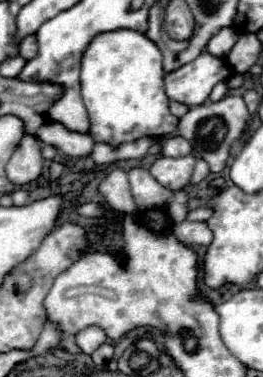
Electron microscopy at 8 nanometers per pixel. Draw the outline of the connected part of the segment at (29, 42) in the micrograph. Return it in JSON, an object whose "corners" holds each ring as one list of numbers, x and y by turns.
{"corners":[[27,35,19,45,19,55,29,61,31,57,35,57,35,53,37,53,37,37,35,35]]}

